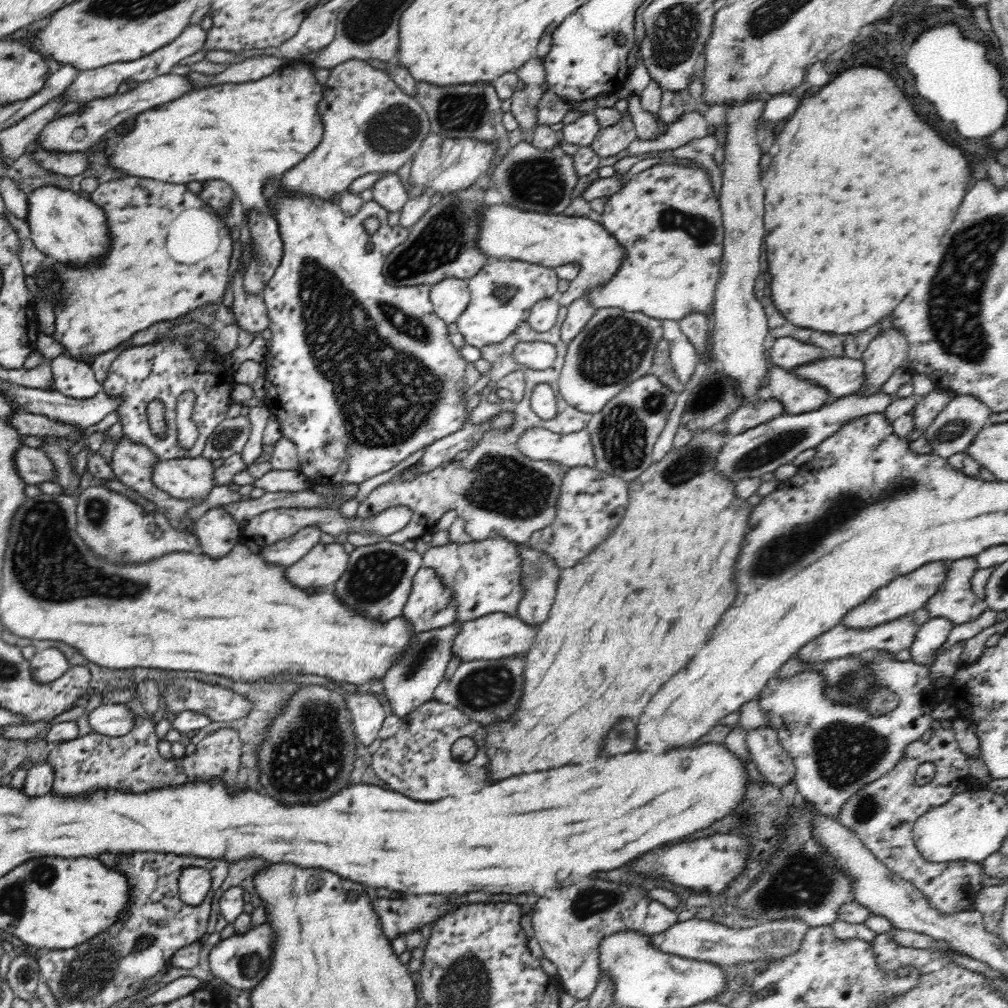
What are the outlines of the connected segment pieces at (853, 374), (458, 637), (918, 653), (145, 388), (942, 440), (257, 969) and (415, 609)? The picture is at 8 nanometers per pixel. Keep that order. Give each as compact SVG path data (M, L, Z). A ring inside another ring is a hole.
M822 357L791 369L788 370L790 375L808 381L839 399L855 394L864 382L861 360Z
M502 613L486 614L455 628L450 656L458 662L499 659L504 657L524 657L537 633L538 626L526 626L518 617L506 618Z
M931 618L920 624L909 646L909 660L928 667L934 664L953 626L945 618Z
M184 334L168 336L168 338L160 337L145 345L124 349L113 360L108 375L101 384L103 393L107 394L108 398L117 400L113 411L118 415L117 422L122 426L123 436L129 438L132 444L141 444L149 448L159 460L201 456L208 436L220 422L228 418L228 410L233 405L230 392L235 385L235 380L232 371L228 372L230 364L227 364L227 356L220 355L212 345L207 345L202 358L198 358L194 355L192 345L188 345L190 338L188 340L186 338L188 336ZM184 392L194 393L193 417L199 430L196 444L187 449L178 445L175 419L175 408L180 394ZM152 400L160 400L166 408L165 419L169 431L165 439L156 439L148 429L145 410L148 402Z
M956 393L936 416L936 420L924 430L922 436L929 440L936 454L948 459L954 454L966 451L972 440L976 438L976 434L984 426L990 426L990 415L988 405L980 401L978 397Z
M267 924L258 925L245 933L235 933L212 947L209 952L209 968L211 974L220 978L225 984L243 991L252 990L265 977L267 960L269 959L271 928Z
M420 567L401 610L401 620L408 630L422 633L446 627L454 622L455 606L431 568Z

